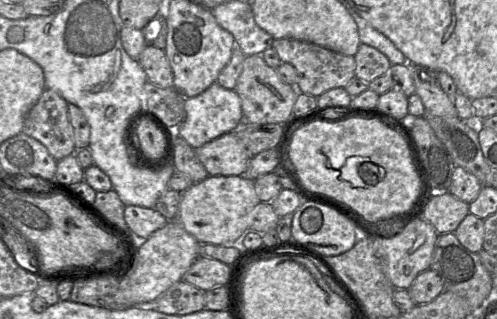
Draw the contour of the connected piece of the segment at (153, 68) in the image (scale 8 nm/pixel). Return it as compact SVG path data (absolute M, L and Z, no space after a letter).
M147 44L138 62L143 67L149 82L161 88L173 88L174 76L165 51Z

